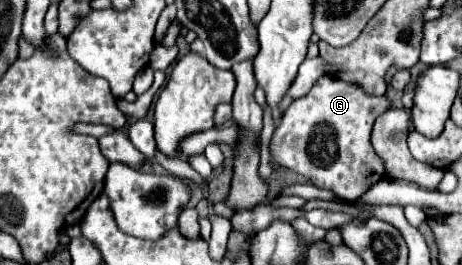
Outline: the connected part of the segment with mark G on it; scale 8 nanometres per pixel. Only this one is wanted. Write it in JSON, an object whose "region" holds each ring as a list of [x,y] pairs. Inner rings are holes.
{"region":[[[323,77],[315,83],[315,87],[305,97],[295,99],[285,111],[271,139],[271,161],[281,163],[283,167],[305,175],[317,187],[329,189],[337,193],[341,199],[347,199],[347,201],[357,199],[365,191],[369,191],[371,185],[375,185],[377,181],[385,177],[385,163],[371,145],[371,131],[373,131],[375,119],[383,115],[389,107],[391,107],[391,101],[385,95],[375,97],[365,93],[363,87],[357,83],[343,83],[341,79]]]}

